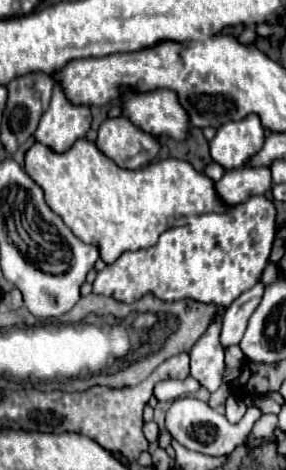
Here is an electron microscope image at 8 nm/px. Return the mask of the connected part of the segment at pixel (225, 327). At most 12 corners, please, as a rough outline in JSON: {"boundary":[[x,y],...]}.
{"boundary":[[257,282],[227,308],[221,318],[223,348],[239,344],[247,320],[261,302]]}

